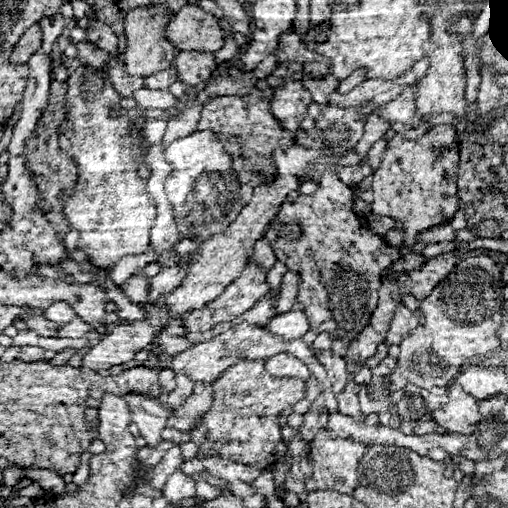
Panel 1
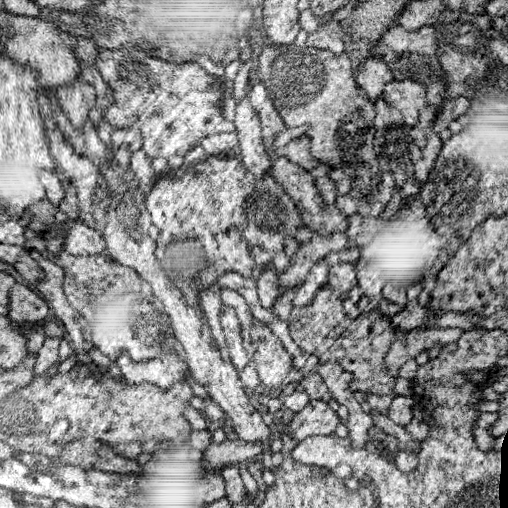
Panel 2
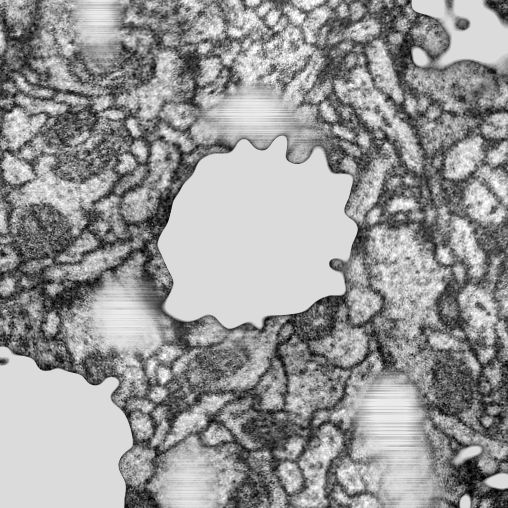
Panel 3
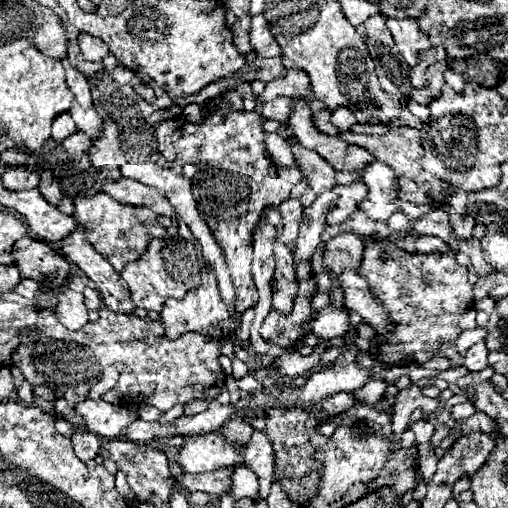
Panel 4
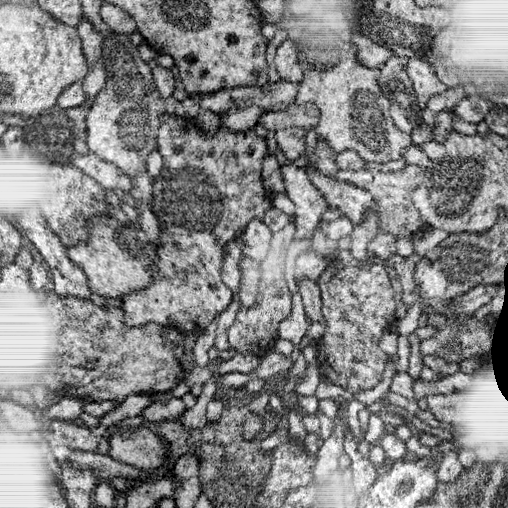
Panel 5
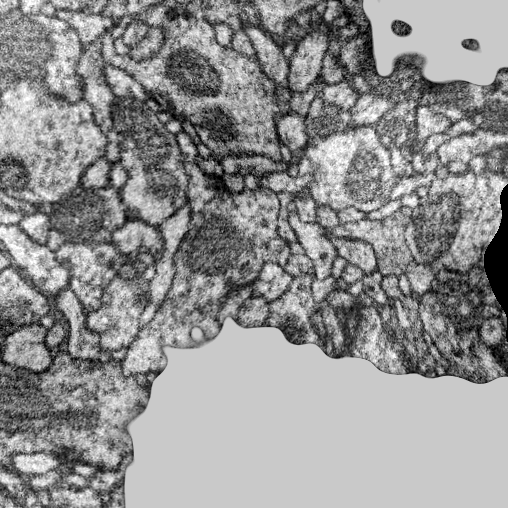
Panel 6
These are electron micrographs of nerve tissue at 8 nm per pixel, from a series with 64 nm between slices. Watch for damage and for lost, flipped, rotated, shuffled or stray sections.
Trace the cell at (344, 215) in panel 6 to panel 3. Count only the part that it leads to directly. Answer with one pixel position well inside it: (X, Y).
(125, 163)

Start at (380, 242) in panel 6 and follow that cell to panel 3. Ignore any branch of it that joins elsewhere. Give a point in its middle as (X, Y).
(173, 78)

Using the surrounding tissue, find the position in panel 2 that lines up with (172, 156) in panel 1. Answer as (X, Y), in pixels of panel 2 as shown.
(108, 349)

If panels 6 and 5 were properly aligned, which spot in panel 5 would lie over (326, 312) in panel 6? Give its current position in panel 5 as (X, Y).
(300, 274)

